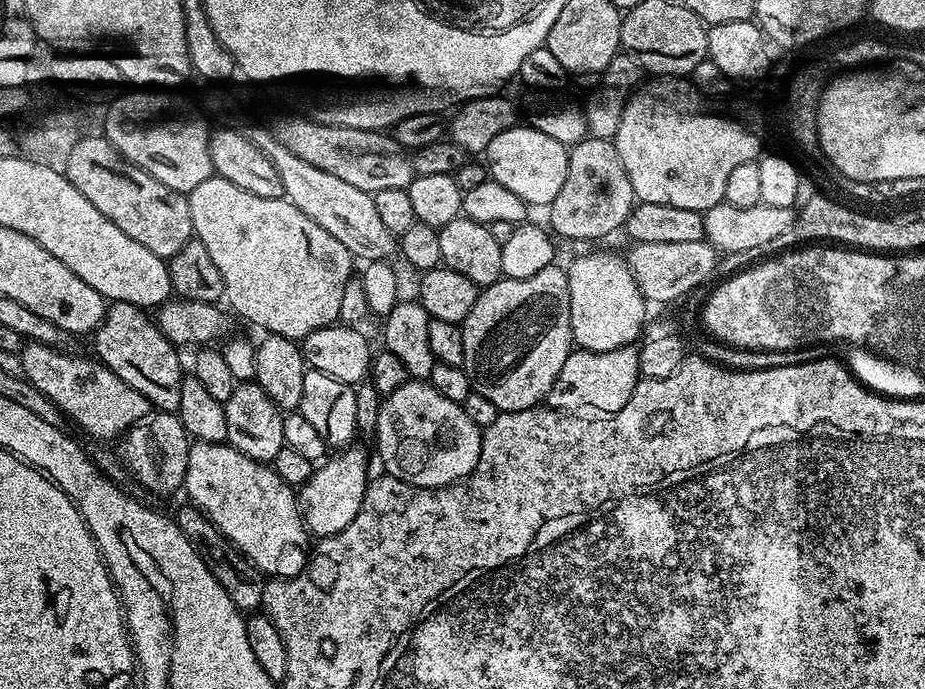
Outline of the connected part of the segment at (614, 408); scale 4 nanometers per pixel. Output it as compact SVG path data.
M629 346L609 352L591 352L585 348L576 348L566 358L554 386L550 386L546 404L557 412L575 413L577 410L597 408L600 411L597 413L611 414L622 410L622 406L630 402L641 379L640 354L635 347Z

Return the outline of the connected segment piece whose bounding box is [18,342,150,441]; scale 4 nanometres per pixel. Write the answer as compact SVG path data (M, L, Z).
M31 342L25 343L21 347L18 355L22 362L22 370L24 371L23 377L25 380L29 380L38 390L42 390L42 394L46 394L46 398L50 398L50 402L54 402L60 408L60 411L64 413L65 417L69 421L72 420L80 428L85 428L90 435L96 440L112 440L115 441L117 438L124 435L128 431L129 426L134 422L138 422L143 416L147 416L150 411L150 405L148 400L142 394L138 394L138 390L134 390L134 386L126 386L126 382L122 382L122 378L118 378L118 374L114 374L114 370L110 370L104 364L101 364L99 359L93 358L91 355L88 356L71 356L70 353L64 352L68 350L61 350L59 347L51 344L34 344Z

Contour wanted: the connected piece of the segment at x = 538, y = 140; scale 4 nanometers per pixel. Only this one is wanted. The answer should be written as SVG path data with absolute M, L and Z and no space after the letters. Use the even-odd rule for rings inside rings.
M520 127L502 130L502 134L498 134L494 142L490 142L486 153L488 175L506 186L506 190L518 194L518 198L525 200L529 206L547 206L554 202L554 198L558 198L562 182L566 182L569 145L550 138L550 134L542 134L542 130L537 128Z

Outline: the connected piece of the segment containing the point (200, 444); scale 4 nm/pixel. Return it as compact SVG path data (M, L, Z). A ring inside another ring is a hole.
M198 440L189 443L186 478L183 491L188 492L191 507L204 513L214 526L249 560L258 571L268 578L287 578L297 576L306 568L310 555L310 533L304 527L300 516L300 506L293 485L288 484L277 474L276 469L267 463L251 460L231 444L215 444Z

